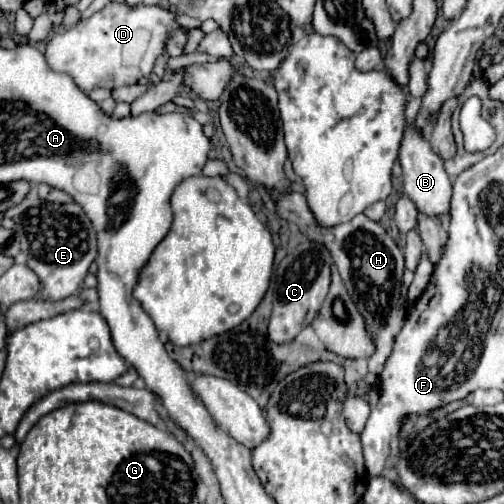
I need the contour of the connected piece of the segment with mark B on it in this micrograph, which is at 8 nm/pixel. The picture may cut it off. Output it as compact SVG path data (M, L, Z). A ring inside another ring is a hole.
M408 127L404 133L404 141L400 147L400 165L404 175L404 193L414 201L420 213L428 217L448 217L450 215L450 197L452 197L452 183L444 171L444 161L430 149L428 141Z

